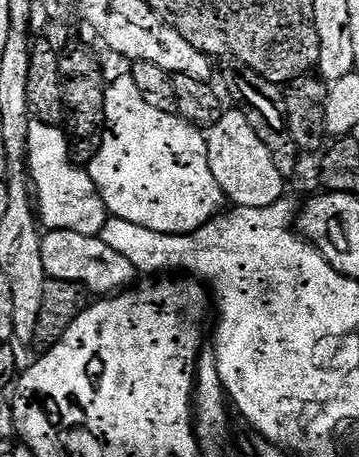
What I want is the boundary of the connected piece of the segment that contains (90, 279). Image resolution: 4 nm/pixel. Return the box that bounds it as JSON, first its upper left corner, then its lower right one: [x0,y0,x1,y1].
[39,230,137,294]

